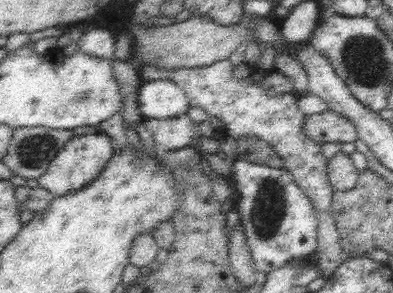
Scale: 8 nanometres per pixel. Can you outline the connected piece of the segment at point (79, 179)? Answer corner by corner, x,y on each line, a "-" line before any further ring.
94,132
86,135
70,137
64,147
54,153
54,159
49,161
48,169
37,179
39,186
55,196
66,195
70,191
88,185
108,163
112,157
113,145
110,135

